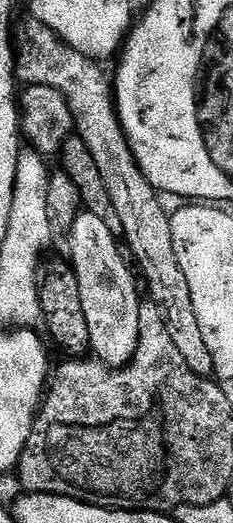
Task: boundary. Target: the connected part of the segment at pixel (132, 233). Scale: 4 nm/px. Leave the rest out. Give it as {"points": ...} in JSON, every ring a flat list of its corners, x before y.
{"points":[[33,20,27,22,27,26,16,34,17,81,26,86,56,88,56,92,64,96,74,117,76,137,88,144,88,152,92,152,92,160,96,160,100,180,104,180,104,188,108,188,108,196,112,196,112,208,116,208,120,224,124,224,125,245,128,250,130,245,129,253,132,258,134,253,139,266,137,269,140,274,142,269,150,285,150,294,159,312,166,317,166,334,174,345,171,346,173,353,184,356,184,364,188,364,192,372,209,379,214,374,212,356,208,352,208,344,204,344,204,335,200,333,196,308,192,308,188,280,184,280,184,272,180,272,180,264,176,260,170,214,162,211,163,199,159,191,146,179,134,159,130,141,118,118,111,79,106,79,105,72,98,67,101,65,95,59,85,58,72,47,65,46,47,26]]}

